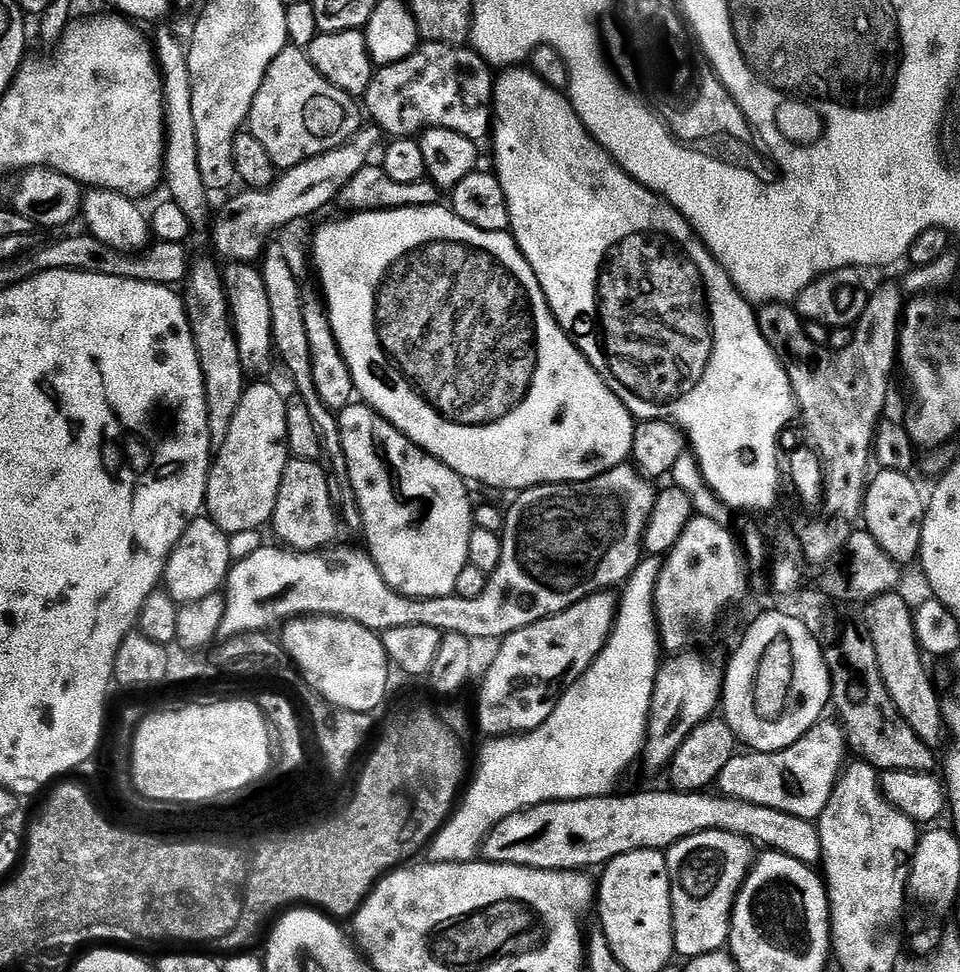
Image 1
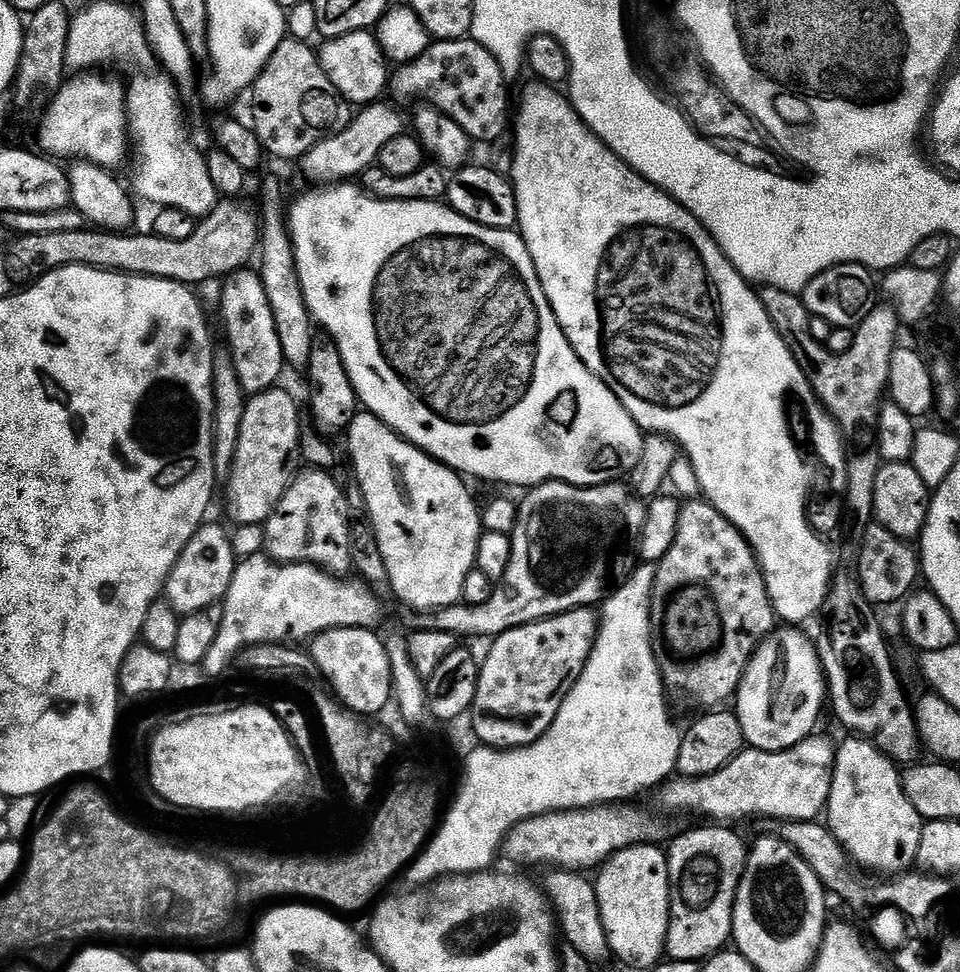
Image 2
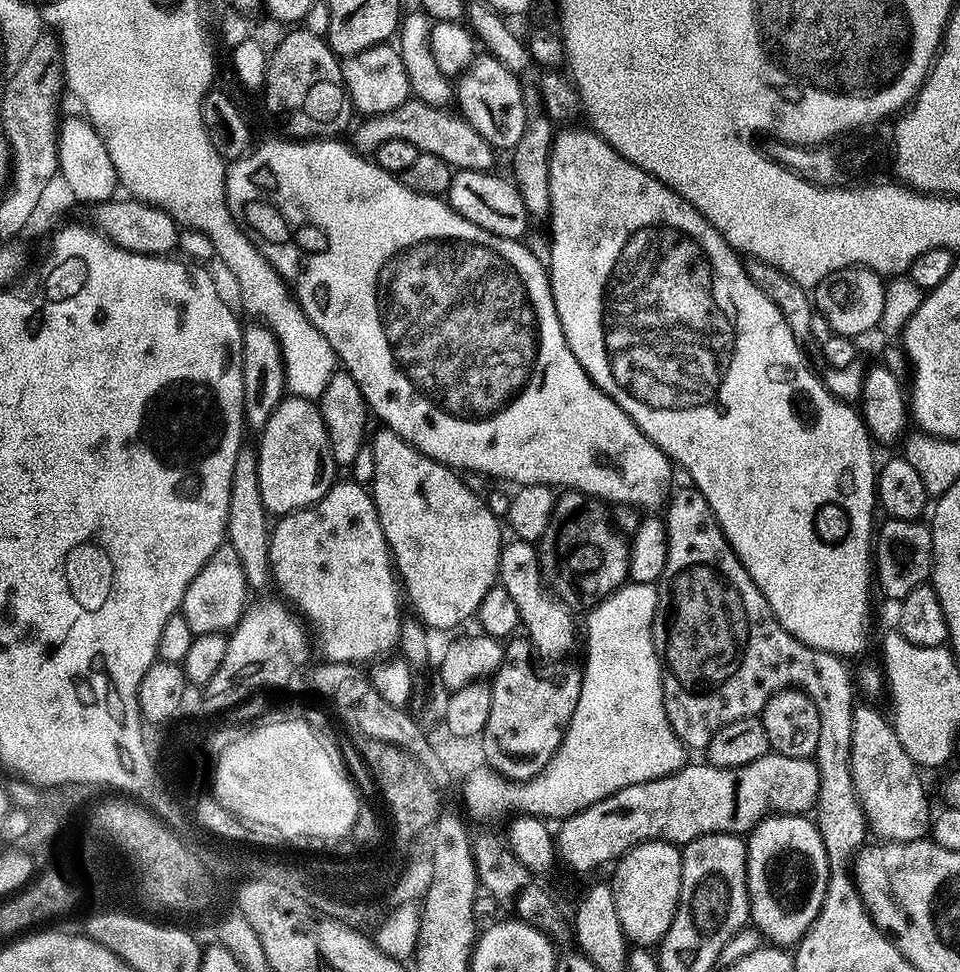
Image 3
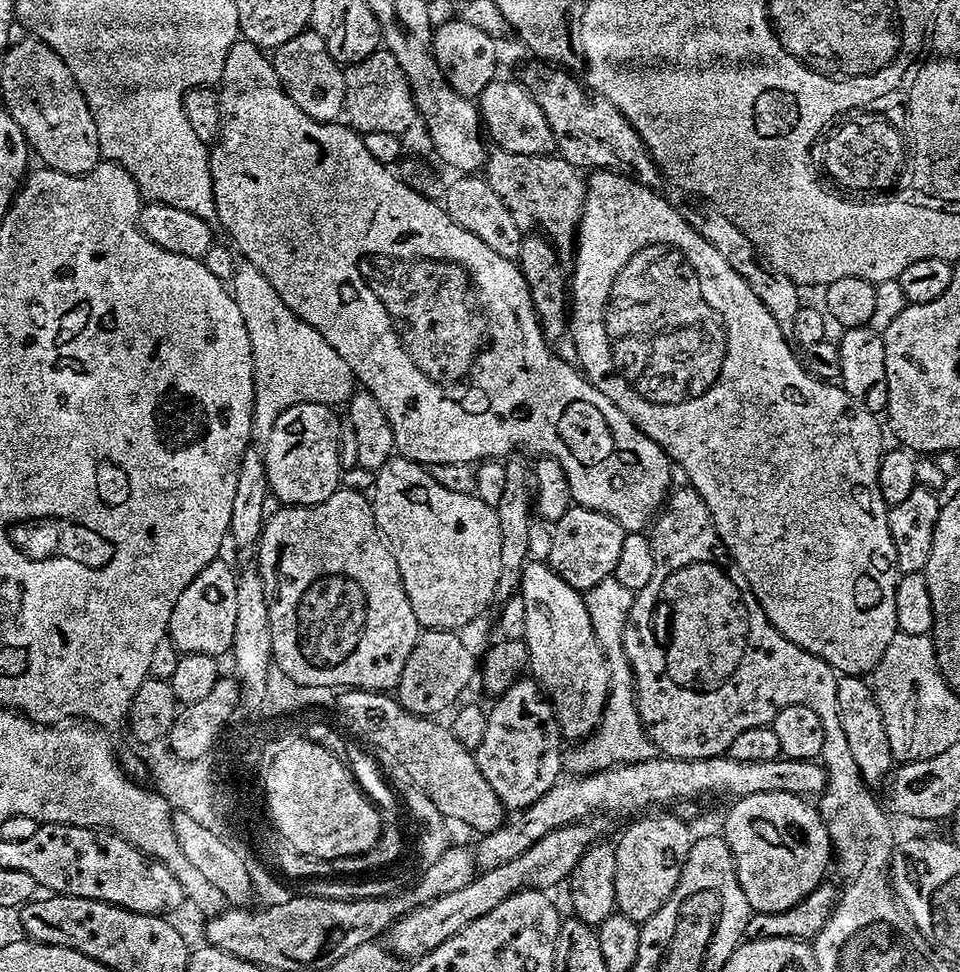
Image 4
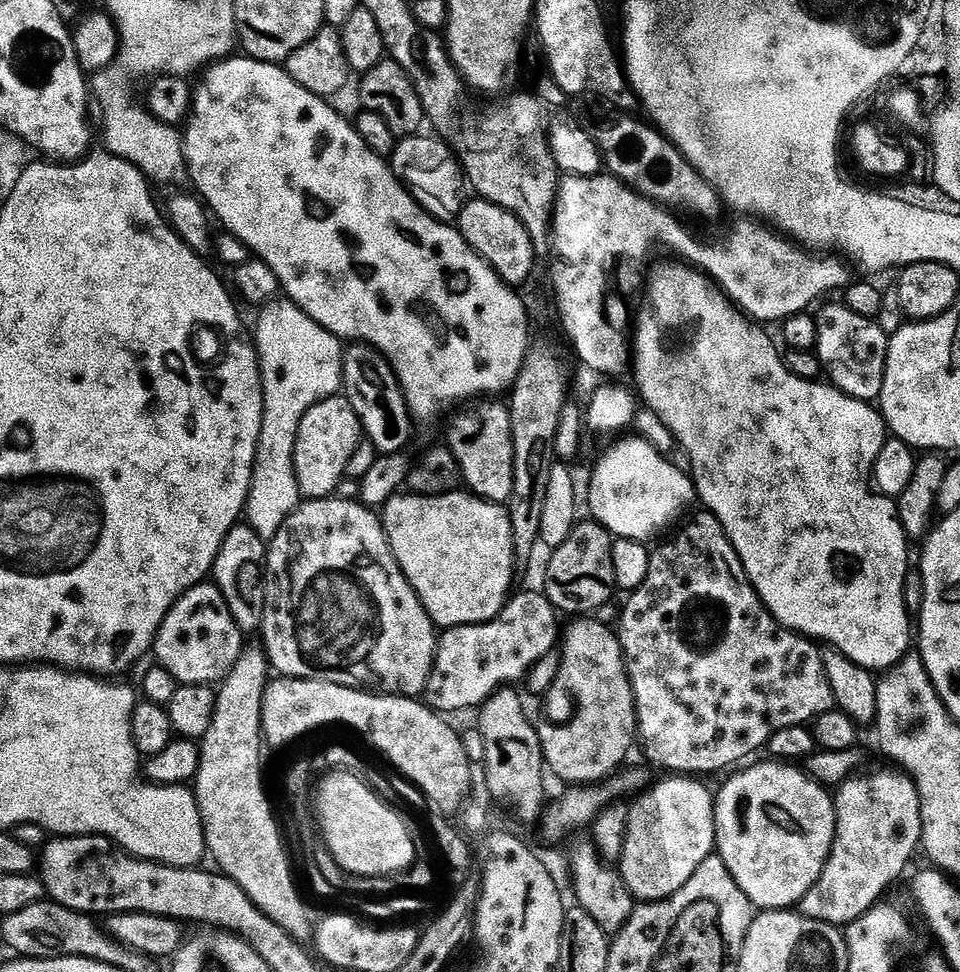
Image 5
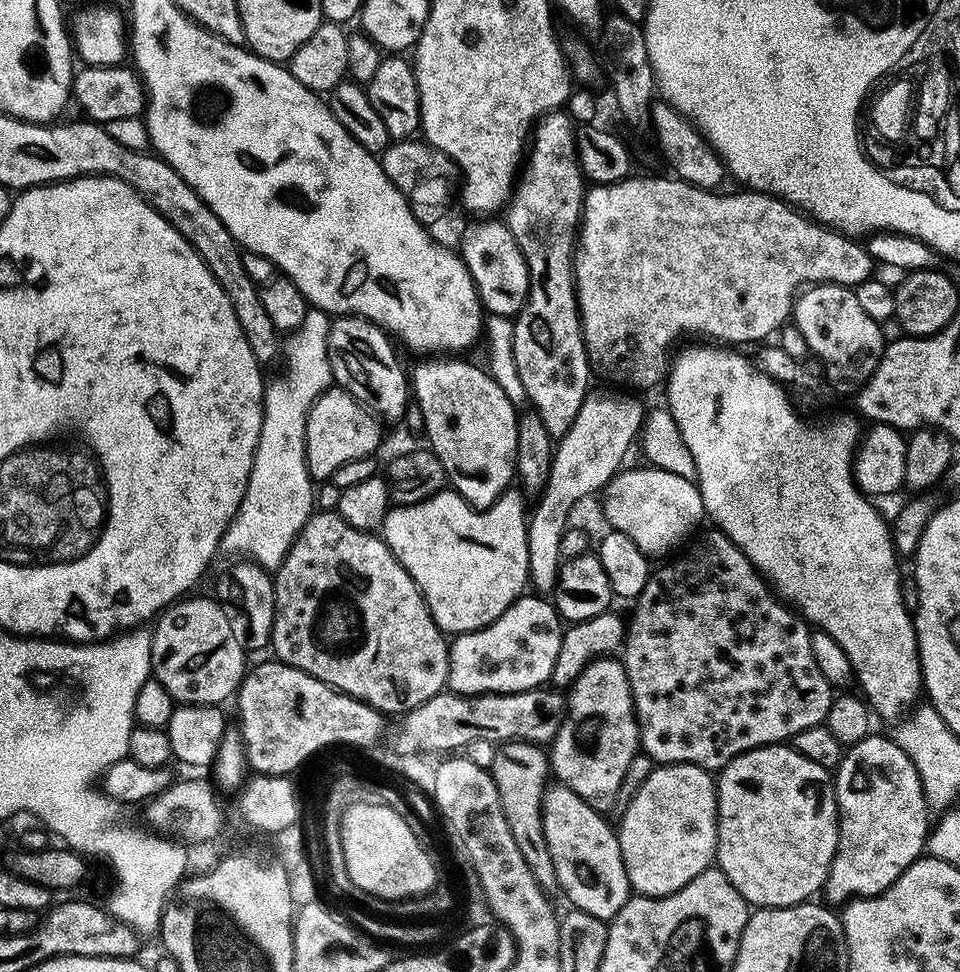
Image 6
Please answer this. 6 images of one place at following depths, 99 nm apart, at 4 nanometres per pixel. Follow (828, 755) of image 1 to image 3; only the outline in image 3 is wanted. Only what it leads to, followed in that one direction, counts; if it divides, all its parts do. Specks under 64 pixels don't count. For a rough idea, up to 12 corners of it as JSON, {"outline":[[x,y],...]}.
{"outline":[[812,760],[689,763],[569,816],[572,872],[808,814]]}

